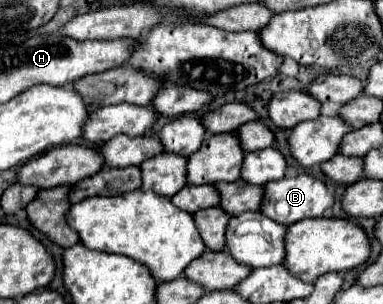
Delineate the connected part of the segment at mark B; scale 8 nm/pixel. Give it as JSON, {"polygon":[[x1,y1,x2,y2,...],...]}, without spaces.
{"polygon":[[306,173,296,177,282,177,278,181,268,181,264,185,264,199,260,203,260,213,280,225,292,225,306,217,322,217,326,209,334,205,334,189]]}

